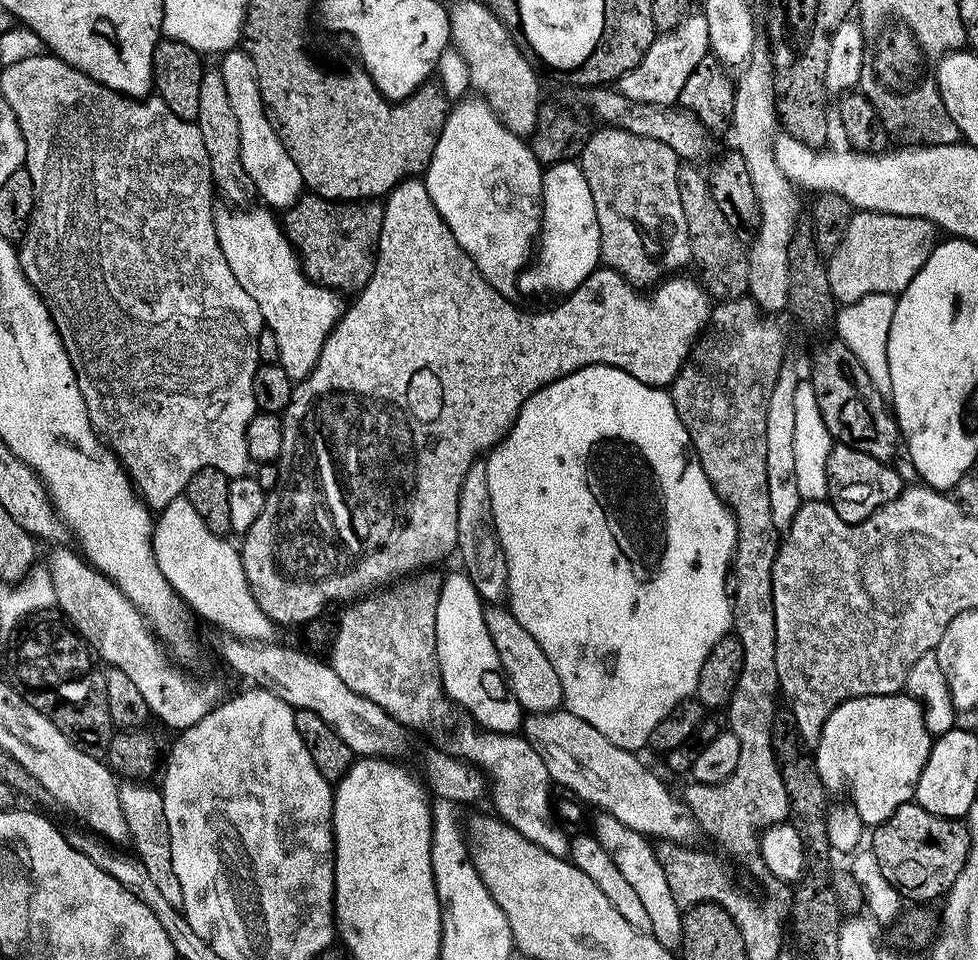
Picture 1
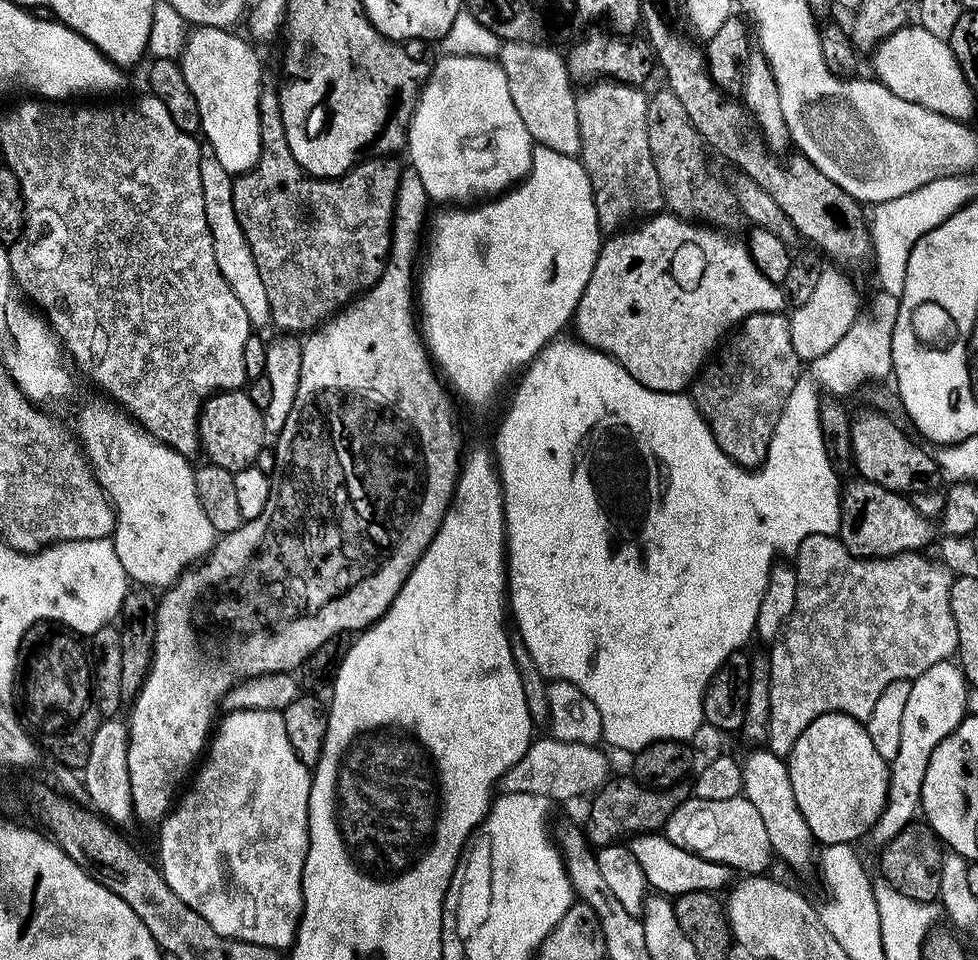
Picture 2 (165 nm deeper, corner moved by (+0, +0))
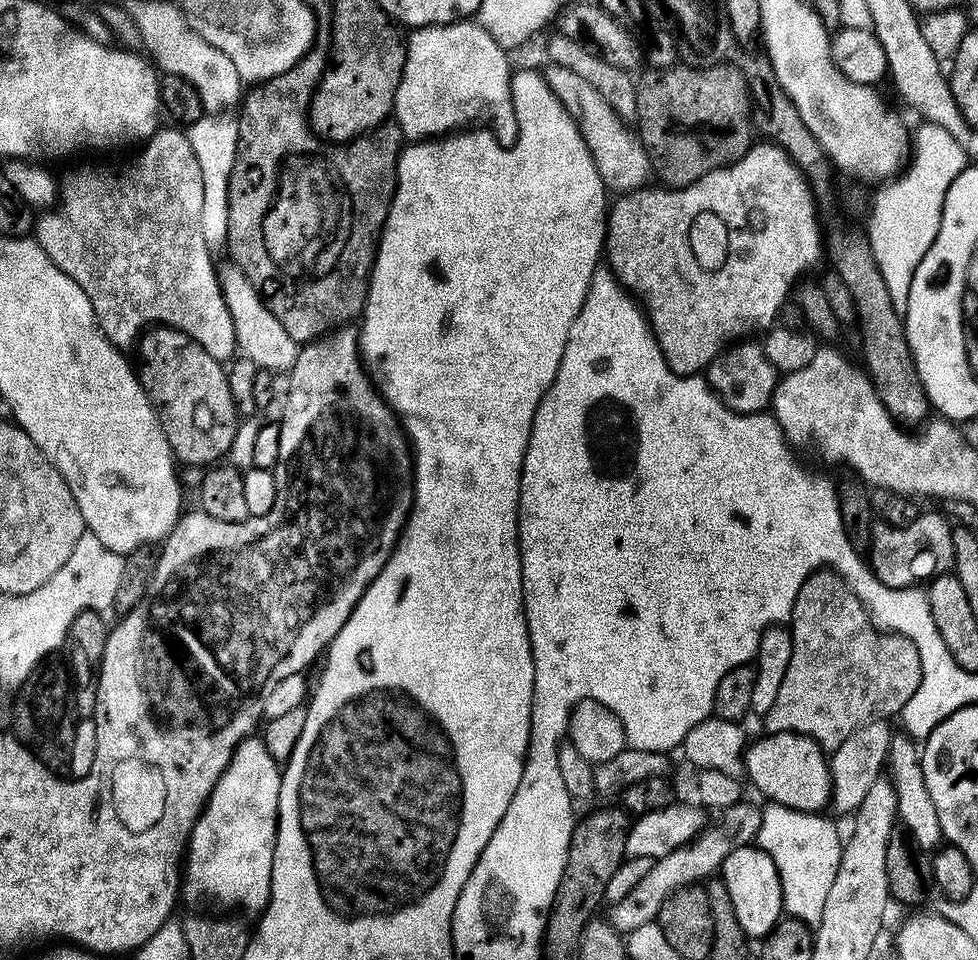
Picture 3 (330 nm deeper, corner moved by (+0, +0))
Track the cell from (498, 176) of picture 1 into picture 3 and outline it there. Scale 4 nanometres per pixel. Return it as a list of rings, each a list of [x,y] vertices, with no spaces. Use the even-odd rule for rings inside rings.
[[[476,22],[430,24],[407,37],[394,119],[409,141],[440,138],[477,122],[488,122],[484,120],[492,120],[497,137],[508,142],[516,139],[516,115],[512,109],[514,68],[508,65],[509,53],[494,42],[483,23],[472,23]]]

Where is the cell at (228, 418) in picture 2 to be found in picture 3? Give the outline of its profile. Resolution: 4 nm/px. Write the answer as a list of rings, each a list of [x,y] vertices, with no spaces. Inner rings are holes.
[[[152,326],[139,337],[140,364],[138,375],[140,384],[148,393],[148,400],[156,409],[162,430],[172,447],[172,454],[181,465],[204,464],[212,466],[231,448],[238,431],[238,413],[234,398],[230,398],[230,386],[225,365],[215,360],[198,342],[194,342],[185,332],[167,326]]]

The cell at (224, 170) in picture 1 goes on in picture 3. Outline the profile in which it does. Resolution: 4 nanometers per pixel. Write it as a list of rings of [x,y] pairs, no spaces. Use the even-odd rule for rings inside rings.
[[[233,264],[221,265],[217,271],[220,292],[230,311],[231,321],[234,322],[237,351],[256,364],[259,369],[271,372],[285,373],[297,360],[300,346],[286,333],[278,318],[271,314],[264,300],[246,278],[244,271]]]

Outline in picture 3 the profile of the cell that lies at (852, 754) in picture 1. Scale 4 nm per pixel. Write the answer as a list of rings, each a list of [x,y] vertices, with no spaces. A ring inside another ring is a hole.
[[[774,732],[761,735],[761,740],[754,739],[747,745],[743,754],[743,771],[748,780],[765,796],[765,801],[772,801],[790,809],[805,813],[819,813],[831,801],[831,783],[829,761],[820,745],[808,736],[798,735],[796,732]]]

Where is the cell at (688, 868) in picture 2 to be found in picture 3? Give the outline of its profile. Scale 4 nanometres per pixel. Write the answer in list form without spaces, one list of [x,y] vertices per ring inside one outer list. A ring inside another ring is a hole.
[[[737,845],[721,868],[738,924],[747,937],[763,938],[776,927],[783,915],[781,884],[772,858],[755,845]]]

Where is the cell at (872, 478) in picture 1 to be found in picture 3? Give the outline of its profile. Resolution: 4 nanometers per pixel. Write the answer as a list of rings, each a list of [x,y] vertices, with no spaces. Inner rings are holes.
[[[925,511],[916,520],[907,521],[904,527],[880,526],[882,528],[873,534],[870,567],[886,586],[910,588],[931,581],[951,569],[953,525],[937,512]]]

